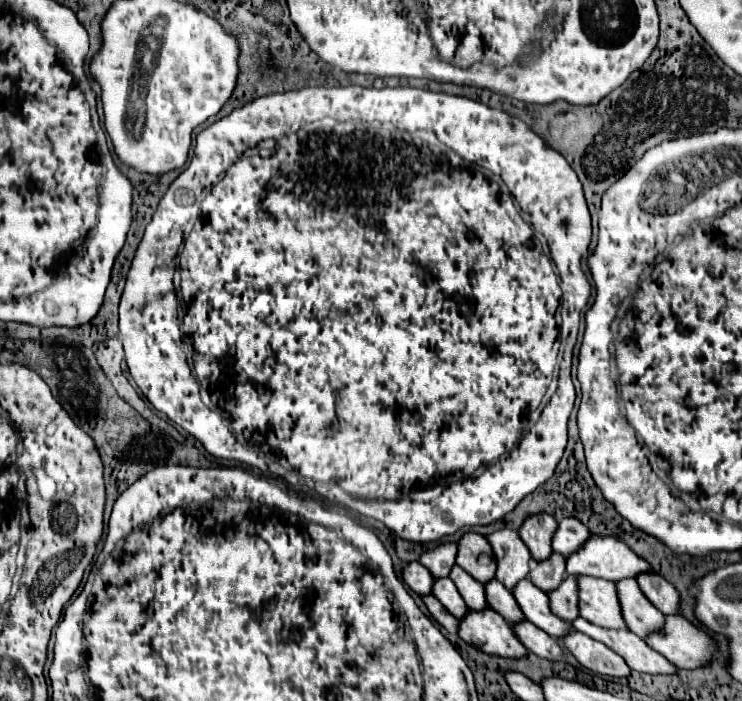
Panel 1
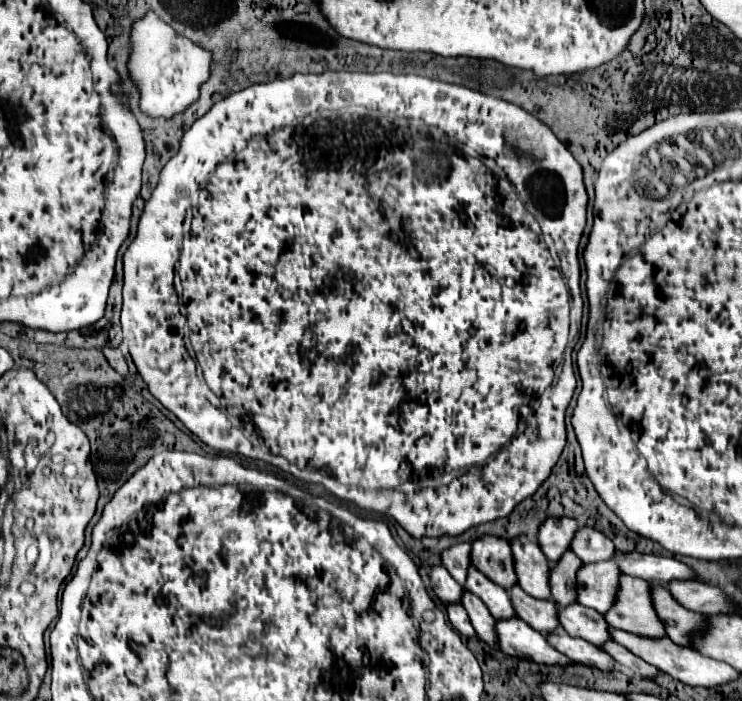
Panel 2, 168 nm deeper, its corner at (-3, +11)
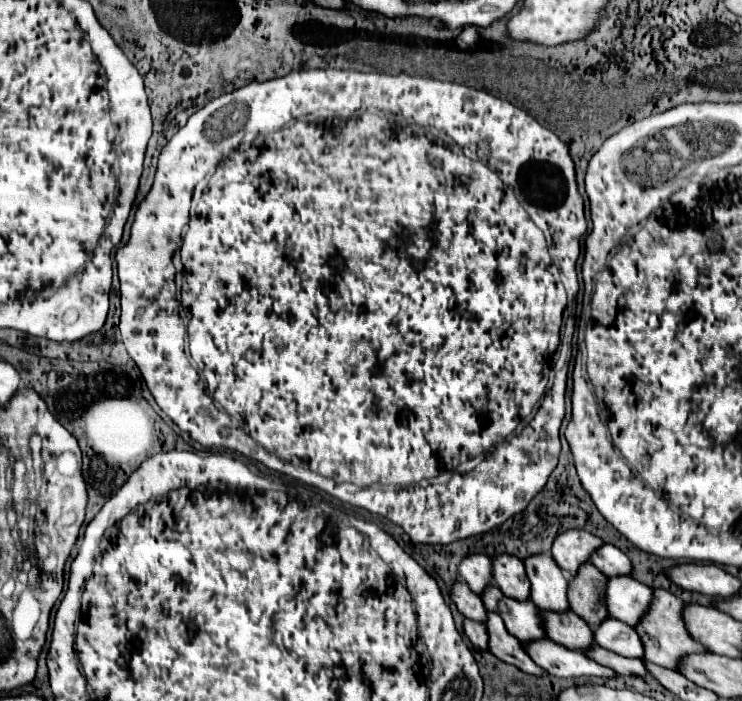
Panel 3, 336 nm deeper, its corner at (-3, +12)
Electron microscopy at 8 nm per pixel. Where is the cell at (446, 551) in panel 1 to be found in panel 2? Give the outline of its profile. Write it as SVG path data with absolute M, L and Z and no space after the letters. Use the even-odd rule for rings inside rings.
M466 541L454 543L452 547L448 547L440 553L440 561L448 569L448 573L460 585L464 585L466 571L468 571L468 565L470 565L470 543L466 543Z

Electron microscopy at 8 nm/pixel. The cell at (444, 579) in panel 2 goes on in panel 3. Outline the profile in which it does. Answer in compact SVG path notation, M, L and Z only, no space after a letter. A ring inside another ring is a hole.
M456 582L454 588L452 588L452 600L454 604L458 606L458 610L470 618L470 620L476 620L476 622L486 622L486 616L488 616L488 610L482 602L482 598L474 592L470 592L468 584L462 584L462 582Z

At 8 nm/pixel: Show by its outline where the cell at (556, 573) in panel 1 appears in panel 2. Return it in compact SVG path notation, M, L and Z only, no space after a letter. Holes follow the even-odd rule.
M568 549L562 559L556 563L556 567L552 567L550 571L550 591L552 591L552 599L558 605L570 605L576 601L576 571L582 567L582 561Z

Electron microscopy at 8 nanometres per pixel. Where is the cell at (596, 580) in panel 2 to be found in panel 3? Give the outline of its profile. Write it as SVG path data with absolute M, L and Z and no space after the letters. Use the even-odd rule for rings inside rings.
M630 576L608 578L606 586L606 606L610 616L636 626L646 616L654 598L654 590Z

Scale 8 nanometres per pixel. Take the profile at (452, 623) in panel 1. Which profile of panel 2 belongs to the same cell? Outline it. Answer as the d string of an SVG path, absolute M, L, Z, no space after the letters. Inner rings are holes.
M446 605L446 611L448 611L448 619L450 623L454 625L454 629L458 633L462 633L464 637L474 637L474 627L470 625L470 619L468 619L468 613L462 605Z

